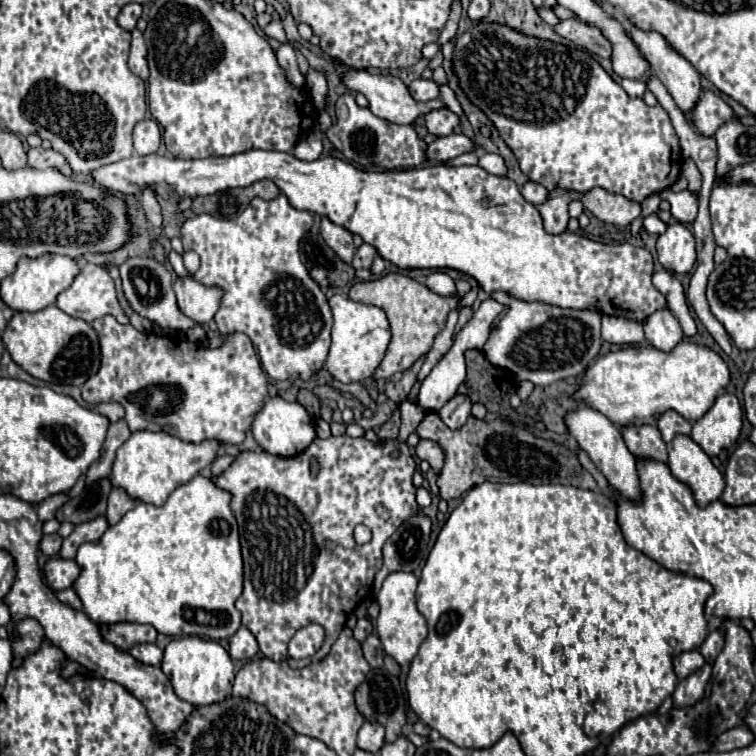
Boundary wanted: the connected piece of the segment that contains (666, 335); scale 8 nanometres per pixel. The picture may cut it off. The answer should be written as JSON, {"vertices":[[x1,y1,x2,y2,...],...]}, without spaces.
{"vertices":[[668,309,654,311,650,317,646,317,646,321,642,321,642,325,646,339,662,351,670,351,676,343,682,341,684,335,678,319]]}

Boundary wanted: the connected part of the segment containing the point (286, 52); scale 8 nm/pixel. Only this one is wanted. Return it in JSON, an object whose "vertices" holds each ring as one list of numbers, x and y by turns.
{"vertices":[[282,43,278,49,276,49,276,59,278,63,282,65,282,69,286,71,288,79,296,85,296,87,304,87,306,85,306,79,300,75,300,69,298,69,298,63,296,63,296,51,290,43]]}

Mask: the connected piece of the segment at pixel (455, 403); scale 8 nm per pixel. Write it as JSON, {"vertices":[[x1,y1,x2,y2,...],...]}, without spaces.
{"vertices":[[456,393,438,413,440,413,442,421,444,421,450,429,458,429,458,427,464,425,464,421,468,419,470,407,472,407,470,397,468,397,468,395,462,395,462,393]]}

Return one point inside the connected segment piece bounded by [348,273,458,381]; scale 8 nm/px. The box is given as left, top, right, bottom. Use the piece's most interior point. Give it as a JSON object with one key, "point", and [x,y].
{"point":[416,314]}

